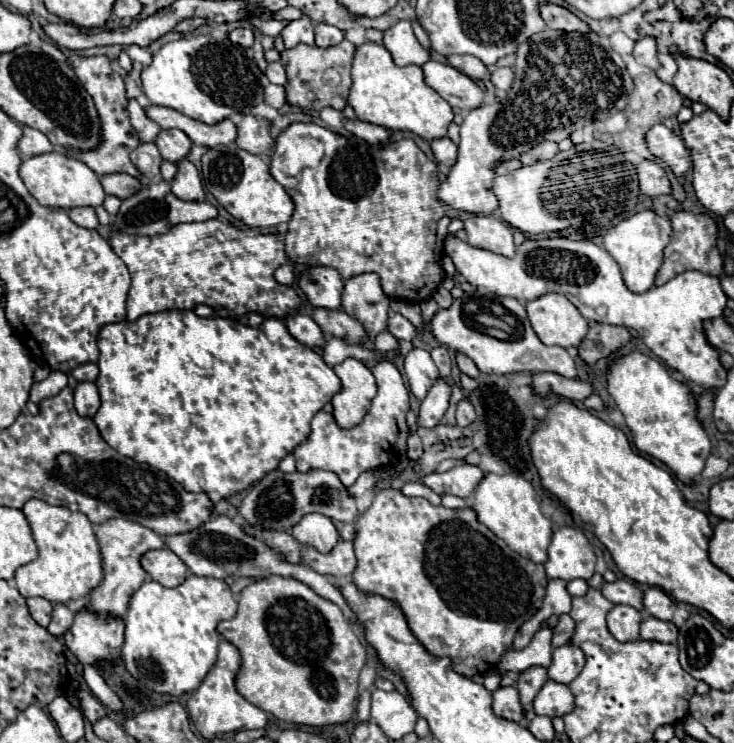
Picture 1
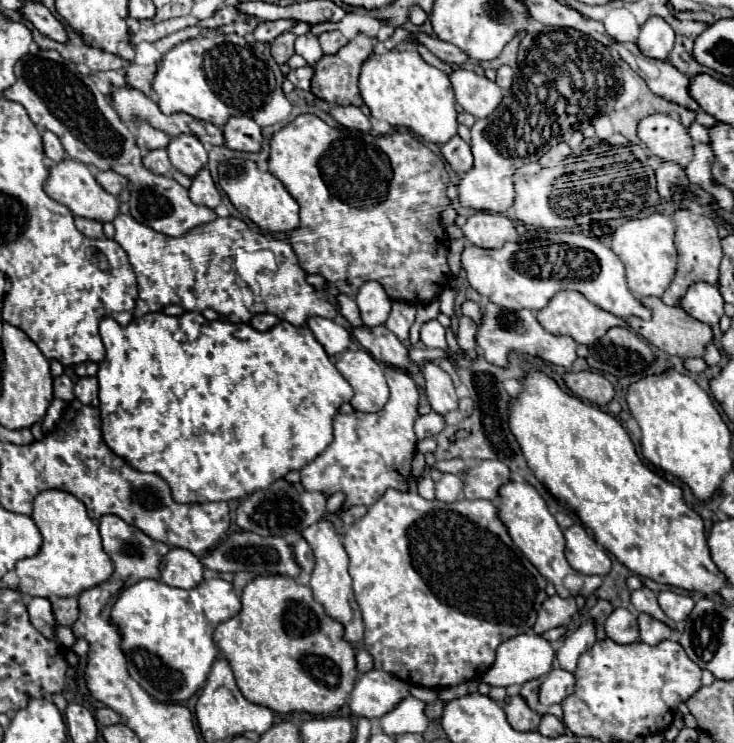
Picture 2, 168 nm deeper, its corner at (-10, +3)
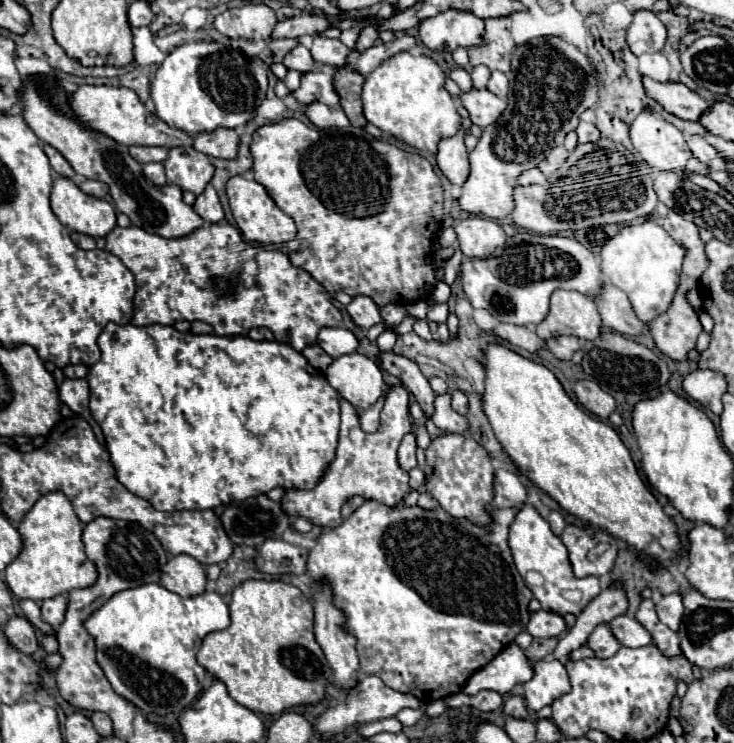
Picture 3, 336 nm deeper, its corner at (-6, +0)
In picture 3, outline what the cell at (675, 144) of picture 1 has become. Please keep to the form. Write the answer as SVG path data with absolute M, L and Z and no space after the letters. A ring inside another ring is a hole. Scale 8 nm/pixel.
M646 110L632 122L630 138L640 158L658 170L680 172L692 158L682 132Z

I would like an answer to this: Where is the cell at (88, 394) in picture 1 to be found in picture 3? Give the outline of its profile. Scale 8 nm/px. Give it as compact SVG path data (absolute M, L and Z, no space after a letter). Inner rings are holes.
M64 380L60 386L60 400L80 414L82 418L90 420L90 410L88 410L88 398L90 398L90 388L86 386L86 380Z

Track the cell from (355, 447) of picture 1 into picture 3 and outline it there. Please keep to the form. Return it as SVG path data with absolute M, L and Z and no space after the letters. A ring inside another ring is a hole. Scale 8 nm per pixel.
M394 386L388 392L386 404L380 414L380 426L374 434L364 432L360 428L356 408L350 402L340 400L342 422L340 422L340 438L338 438L338 450L336 450L334 462L330 464L326 476L320 480L320 484L314 490L288 490L280 502L282 510L288 516L304 516L316 526L334 528L340 524L342 504L354 494L362 496L364 500L374 498L376 502L382 502L386 506L400 504L404 496L410 492L408 472L398 470L398 462L396 462L396 450L404 434L412 432L406 392L408 390L404 390L404 386Z

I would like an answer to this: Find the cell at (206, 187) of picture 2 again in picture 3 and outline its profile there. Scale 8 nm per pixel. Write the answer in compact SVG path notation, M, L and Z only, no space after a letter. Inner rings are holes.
M212 184L206 186L206 190L196 198L194 210L202 216L202 220L206 220L206 222L210 222L210 224L222 222L224 210L222 210L222 206L220 206L218 194L216 194L216 190L212 188Z

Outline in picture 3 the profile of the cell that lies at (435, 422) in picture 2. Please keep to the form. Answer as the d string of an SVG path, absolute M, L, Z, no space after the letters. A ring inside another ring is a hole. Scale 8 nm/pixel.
M406 434L406 438L402 440L402 444L398 448L398 466L406 472L416 468L416 440L414 440L414 434Z

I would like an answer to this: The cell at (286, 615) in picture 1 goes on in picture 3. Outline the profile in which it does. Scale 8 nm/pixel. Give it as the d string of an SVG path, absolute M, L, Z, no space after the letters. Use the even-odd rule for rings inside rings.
M246 580L234 588L230 626L202 640L198 664L226 684L228 694L242 706L260 714L280 714L292 706L316 704L324 698L330 666L314 640L312 604L302 592L280 580Z

